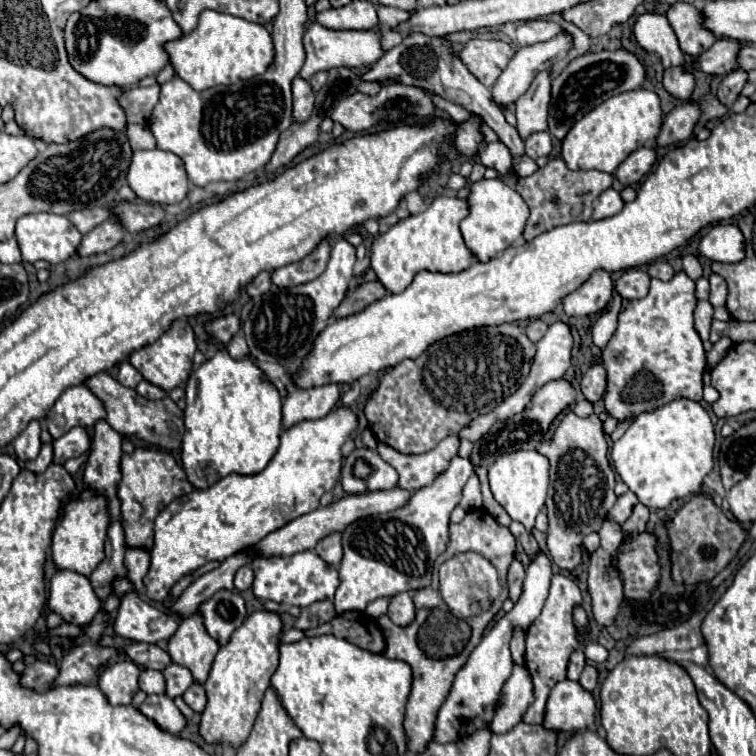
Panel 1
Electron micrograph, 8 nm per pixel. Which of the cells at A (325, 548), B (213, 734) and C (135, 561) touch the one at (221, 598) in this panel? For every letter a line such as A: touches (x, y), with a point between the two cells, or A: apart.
A: apart
B: touches (235, 630)
C: apart

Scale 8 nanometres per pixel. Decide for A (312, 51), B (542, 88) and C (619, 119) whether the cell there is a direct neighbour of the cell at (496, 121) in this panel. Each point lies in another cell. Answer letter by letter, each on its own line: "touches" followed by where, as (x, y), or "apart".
A: touches (375, 62)
B: touches (519, 134)
C: apart

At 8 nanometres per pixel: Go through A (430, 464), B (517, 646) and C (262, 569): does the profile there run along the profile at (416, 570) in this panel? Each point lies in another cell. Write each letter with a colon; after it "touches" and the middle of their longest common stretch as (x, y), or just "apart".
A: touches (436, 476)
B: apart
C: touches (339, 583)

